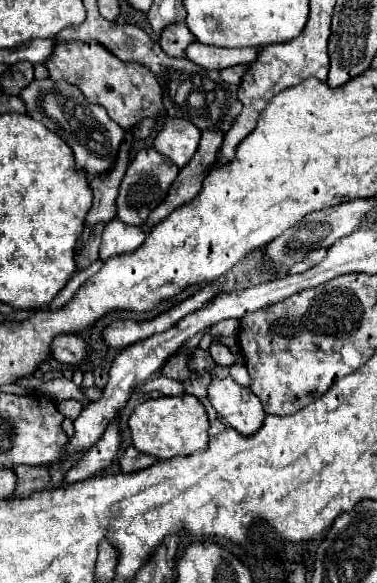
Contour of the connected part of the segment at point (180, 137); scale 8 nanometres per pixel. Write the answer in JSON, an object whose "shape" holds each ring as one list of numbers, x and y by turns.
{"shape":[[168,117,162,131,154,139,154,149,160,155,172,159,176,167,186,167,188,159,192,159,192,155,196,153,198,141,200,131,192,123,188,123,188,119]]}

